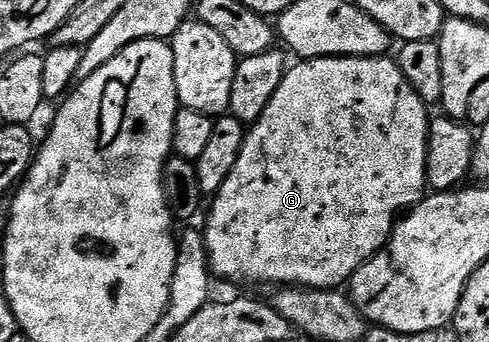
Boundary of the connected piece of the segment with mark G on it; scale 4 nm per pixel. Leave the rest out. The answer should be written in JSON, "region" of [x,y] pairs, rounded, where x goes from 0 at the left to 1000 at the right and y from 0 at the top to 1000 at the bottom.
{"region":[[[687,161],[667,173],[628,173],[605,190],[609,196],[593,193],[585,205],[571,260],[562,260],[542,327],[507,374],[489,471],[481,471],[481,494],[472,494],[472,518],[464,518],[442,570],[434,573],[427,643],[415,661],[427,789],[442,813],[446,804],[448,813],[470,816],[476,827],[689,845],[720,816],[726,795],[793,711],[816,637],[812,614],[818,605],[843,608],[871,567],[869,415],[877,398],[881,327],[857,284],[857,272],[840,260],[840,237],[824,225],[810,170],[777,161],[740,170]]]}

